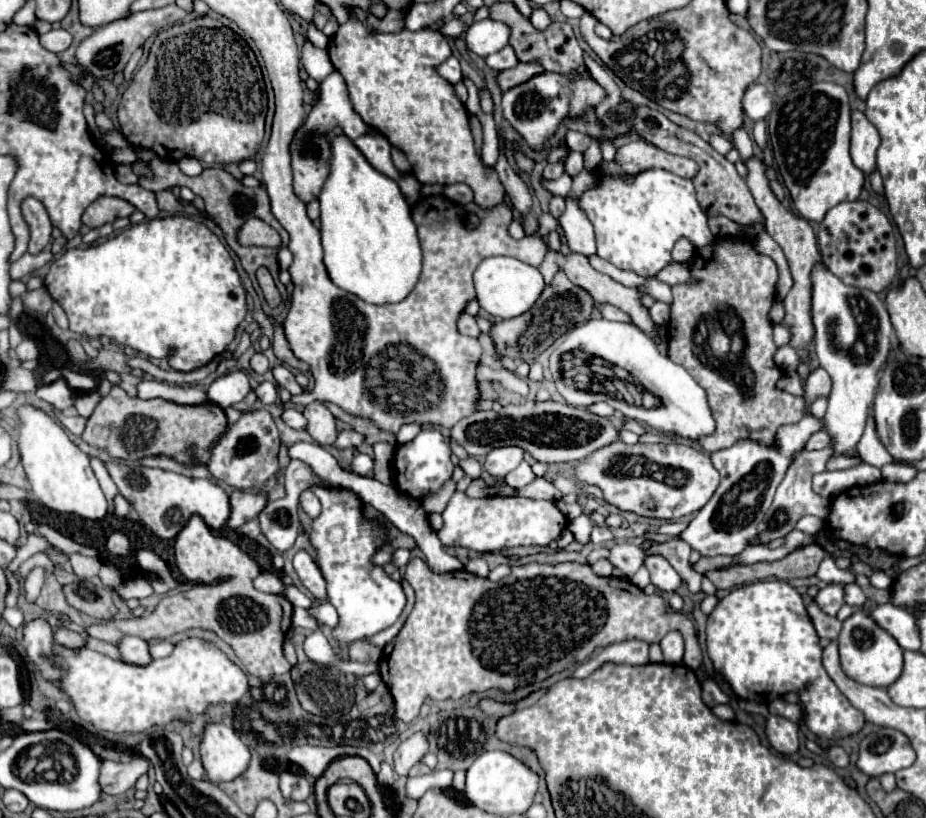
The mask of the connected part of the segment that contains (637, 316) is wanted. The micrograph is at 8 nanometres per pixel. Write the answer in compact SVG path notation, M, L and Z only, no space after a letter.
M550 249L538 269L540 269L540 273L544 275L544 281L546 281L546 283L552 281L552 277L562 269L574 285L578 285L578 287L582 287L582 289L588 289L588 293L592 293L592 297L594 297L596 303L610 303L610 305L614 305L614 307L618 307L618 309L622 309L622 311L626 311L626 313L632 317L632 321L634 321L636 327L640 327L646 335L654 337L654 323L652 323L652 319L650 319L650 315L648 315L648 309L644 309L642 303L640 303L640 293L636 293L636 289L632 289L632 287L624 287L624 285L612 281L610 277L604 277L604 273L596 271L596 269L588 263L588 259L586 259L584 255L578 255L578 253L568 253L568 255L564 255L564 253L560 253L560 251Z

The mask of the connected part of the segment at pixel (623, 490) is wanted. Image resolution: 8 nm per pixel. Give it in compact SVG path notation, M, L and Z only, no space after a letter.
M606 445L574 467L578 483L594 485L602 491L604 501L620 511L632 511L642 517L680 519L698 513L712 497L720 483L720 475L710 457L688 445Z

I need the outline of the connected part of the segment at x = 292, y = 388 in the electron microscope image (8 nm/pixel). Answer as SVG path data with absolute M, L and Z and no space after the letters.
M278 365L278 367L272 369L272 373L274 373L276 383L278 383L280 387L284 387L286 391L290 391L290 395L298 395L298 393L302 393L302 387L296 383L296 379L294 379L294 375L292 375L292 371L290 371L288 367Z

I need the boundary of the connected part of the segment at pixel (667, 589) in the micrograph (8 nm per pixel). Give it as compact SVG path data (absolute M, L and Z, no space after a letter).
M650 555L646 557L646 569L650 571L650 581L652 585L662 591L662 593L672 593L678 591L678 587L682 585L680 575L672 569L672 565L668 565L668 561L664 561L662 557Z

